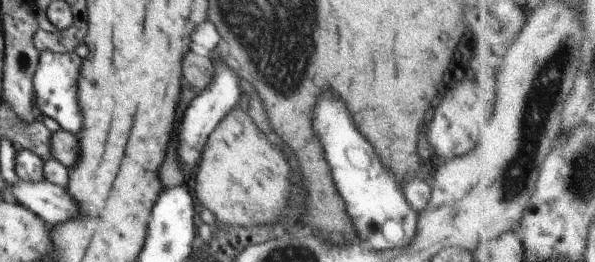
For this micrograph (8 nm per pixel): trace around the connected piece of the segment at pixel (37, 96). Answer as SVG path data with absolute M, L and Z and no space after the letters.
M42 51L39 53L37 69L33 77L35 107L39 116L51 117L62 129L80 135L84 127L82 111L78 111L78 77L82 69L82 59L76 52L54 53Z

